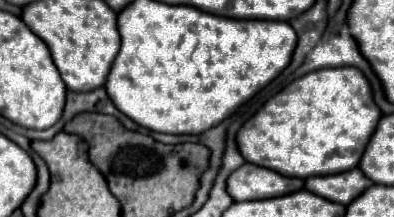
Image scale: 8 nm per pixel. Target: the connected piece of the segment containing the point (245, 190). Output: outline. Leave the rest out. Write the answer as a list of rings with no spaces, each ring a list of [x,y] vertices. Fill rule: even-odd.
[[[243,164],[237,168],[227,180],[227,192],[233,200],[259,200],[271,196],[285,196],[291,192],[301,190],[305,184],[303,178],[289,178],[281,176],[275,170],[261,168],[255,164]]]

